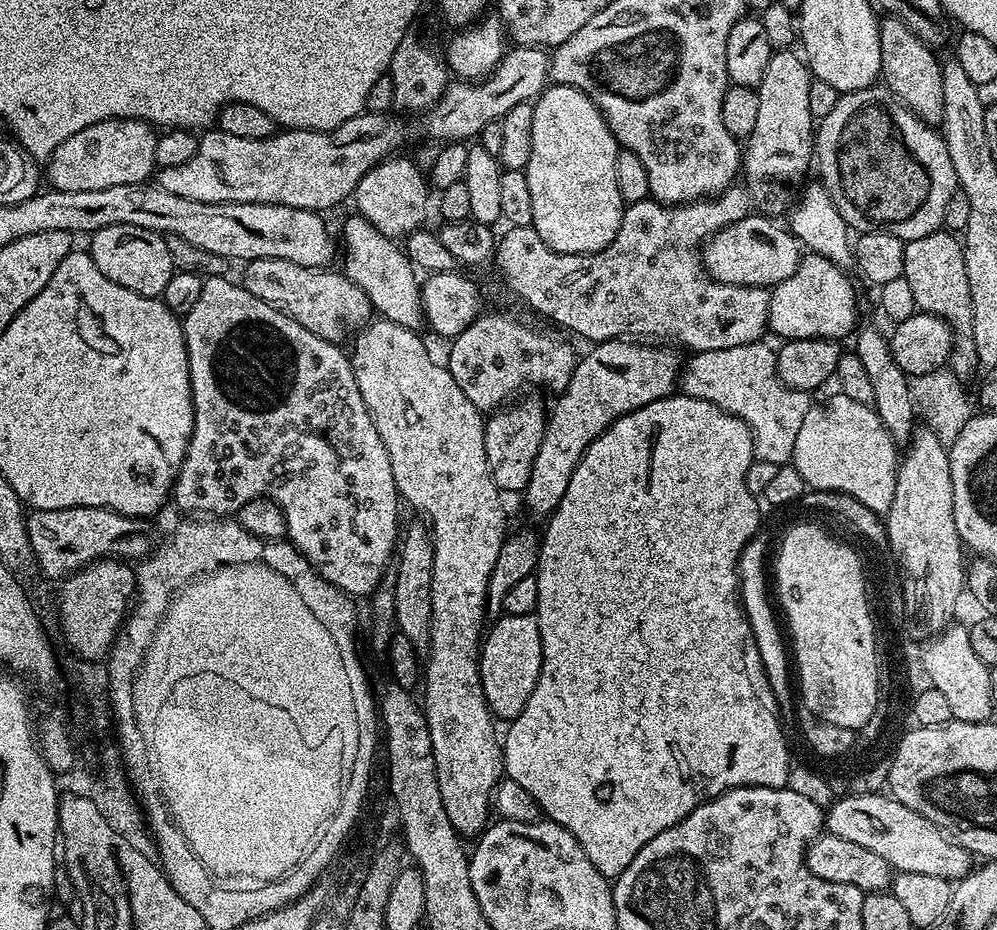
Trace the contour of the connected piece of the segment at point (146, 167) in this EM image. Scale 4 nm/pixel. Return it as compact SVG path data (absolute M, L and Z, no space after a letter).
M103 120L78 130L54 150L46 164L46 180L58 190L106 190L109 186L142 184L157 171L158 132L144 120Z

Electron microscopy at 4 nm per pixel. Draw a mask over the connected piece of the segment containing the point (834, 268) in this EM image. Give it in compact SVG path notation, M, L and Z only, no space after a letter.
M805 255L798 270L794 270L790 278L771 289L772 301L768 307L768 326L771 335L780 336L781 341L802 338L839 341L840 336L851 337L857 331L858 323L856 324L856 288L848 275L845 269L839 268L837 264L820 255Z

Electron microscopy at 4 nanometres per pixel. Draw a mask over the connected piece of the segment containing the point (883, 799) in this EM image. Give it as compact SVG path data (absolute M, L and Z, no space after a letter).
M845 794L846 796L833 799L832 803L826 809L828 815L827 831L838 838L846 838L846 842L854 842L857 846L866 846L866 850L874 850L874 854L882 854L882 858L886 858L886 862L896 872L913 872L914 874L934 874L938 878L946 878L947 880L957 882L967 875L974 868L974 857L971 852L968 852L962 846L958 846L951 838L944 835L944 832L934 826L934 822L930 822L926 818L922 818L922 814L918 814L914 810L910 810L910 806L902 806L902 802L898 802L891 794L862 794L861 796L853 794Z

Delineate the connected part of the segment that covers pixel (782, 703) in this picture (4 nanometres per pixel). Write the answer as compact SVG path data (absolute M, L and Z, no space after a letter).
M763 532L755 534L751 542L743 548L737 572L740 573L741 603L744 605L744 614L751 624L752 636L755 638L756 652L760 658L760 668L764 670L776 702L781 708L779 708L779 711L782 714L783 712L788 714L792 710L792 696L794 700L793 689L791 692L789 688L792 672L790 669L790 654L786 638L781 625L780 628L776 625L774 610L770 602L770 580L769 577L768 580L766 578L766 568L764 566L769 542L769 536L763 534Z

